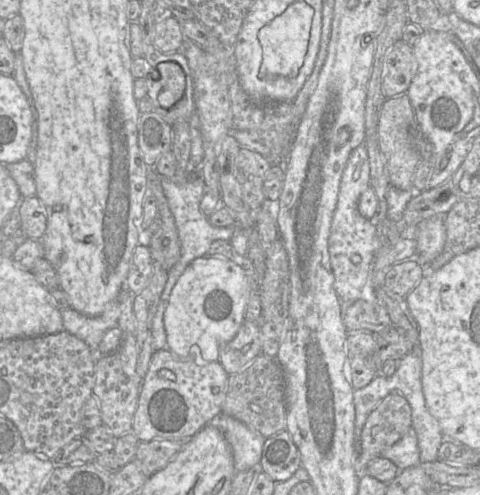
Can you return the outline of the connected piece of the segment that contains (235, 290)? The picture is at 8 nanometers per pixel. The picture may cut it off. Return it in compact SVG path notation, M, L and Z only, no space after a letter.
M221 254L206 255L193 260L174 285L164 312L167 348L182 359L191 356L193 345L200 348L203 360L218 361L222 348L232 340L245 321L245 310L250 292L250 279L244 269Z

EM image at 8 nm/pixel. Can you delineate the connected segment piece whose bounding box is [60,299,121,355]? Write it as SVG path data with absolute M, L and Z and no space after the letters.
M115 299L96 317L86 316L70 307L60 311L64 330L85 342L93 354L97 355L99 344L106 331L118 326L121 307Z

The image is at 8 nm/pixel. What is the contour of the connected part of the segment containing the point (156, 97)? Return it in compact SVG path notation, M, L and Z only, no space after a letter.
M162 62L146 74L147 95L154 107L173 107L182 98L186 78L182 68L174 62Z

